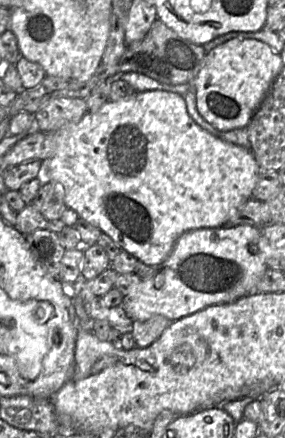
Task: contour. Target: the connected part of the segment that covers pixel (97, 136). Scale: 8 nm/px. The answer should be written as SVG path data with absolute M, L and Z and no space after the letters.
M150 90L150 91L144 91L144 92L137 92L128 97L127 99L123 99L120 101L109 101L106 104L104 104L97 112L95 113L89 113L87 112L83 118L75 125L60 129L56 132L43 132L43 133L54 133L56 137L56 151L54 155L48 159L47 161L44 161L43 165L43 173L42 176L47 179L48 181L60 184L63 192L64 192L64 202L67 206L67 208L71 208L74 211L77 212L79 217L93 226L99 228L102 233L107 234L121 249L127 251L131 255L133 255L135 258L137 258L139 261L143 262L146 265L149 266L158 266L169 256L170 252L172 251L172 248L178 239L179 236L181 236L183 233L190 231L192 229L202 228L202 227L218 227L227 224L227 221L229 218L235 214L235 212L242 206L242 204L247 201L248 199L251 199L251 193L256 185L258 174L260 167L251 152L250 149L244 148L239 145L235 145L229 142L226 142L212 134L210 134L208 131L204 130L202 127L200 127L198 124L194 122L194 120L190 117L190 115L187 112L186 104L184 100L184 96L179 95L177 93L173 93L170 91L161 91L161 90Z

